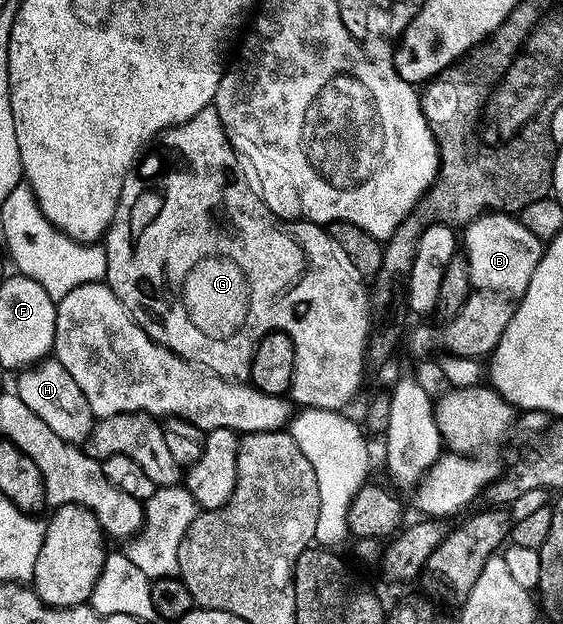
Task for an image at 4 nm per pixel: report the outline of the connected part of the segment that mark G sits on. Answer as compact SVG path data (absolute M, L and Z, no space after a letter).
M212 105L204 106L202 110L195 116L191 116L191 120L180 122L177 126L171 126L167 130L161 131L157 135L155 141L144 151L143 156L138 157L134 162L132 170L129 175L123 180L123 188L119 196L119 204L115 208L115 216L113 223L110 224L108 230L105 232L103 239L103 247L106 252L106 276L104 281L111 288L111 292L115 292L115 296L125 307L127 312L137 321L142 328L147 332L147 336L151 336L160 346L165 346L173 354L178 354L179 357L184 358L185 361L196 364L198 367L204 368L208 373L218 374L221 378L231 378L234 380L245 380L249 377L249 369L251 368L251 360L253 359L253 350L256 348L260 339L269 334L272 330L281 330L287 336L291 336L291 340L295 344L295 356L297 363L295 364L295 376L293 377L293 389L291 391L291 398L294 403L298 402L298 407L312 408L314 410L335 410L338 412L344 411L345 405L352 400L357 394L357 389L361 386L361 373L367 367L367 351L369 349L369 340L371 337L371 329L369 330L369 306L371 307L371 294L367 289L366 279L359 276L359 272L355 272L355 267L351 264L350 258L335 245L335 240L331 240L328 229L324 225L316 222L306 222L304 220L286 220L284 218L277 218L275 215L265 207L265 203L261 200L261 195L252 185L251 187L245 183L245 178L241 175L241 170L237 167L239 163L239 154L235 149L226 129L225 125L219 120L216 109Z

